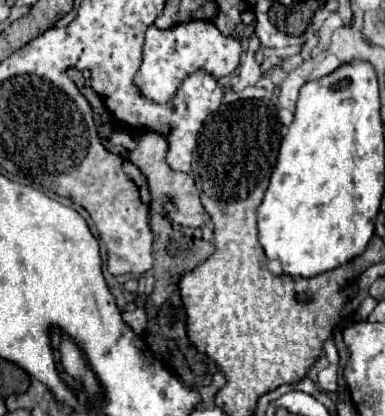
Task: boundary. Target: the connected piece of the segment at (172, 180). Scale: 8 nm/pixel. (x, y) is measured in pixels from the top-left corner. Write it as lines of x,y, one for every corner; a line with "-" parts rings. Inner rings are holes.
147,131
147,133
137,137
137,147
129,153
129,161
133,165
137,165
141,169
141,173
145,175
151,195
165,195
165,197
171,199
171,203
175,205
175,211
169,213
171,221
177,221
177,223
181,223
185,227
201,227
209,219
209,215
205,213
205,209
203,209
203,205
199,201
199,191
197,191
193,179
187,173
173,171
167,165
165,153
167,153
167,141
163,141
163,137
159,137
159,133

